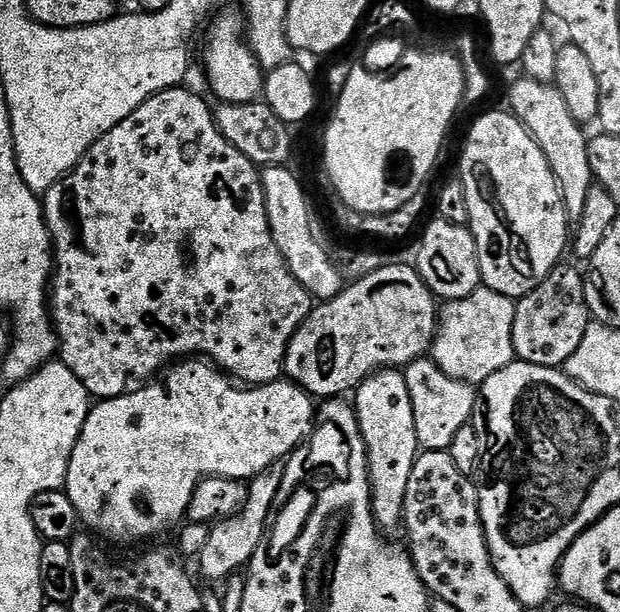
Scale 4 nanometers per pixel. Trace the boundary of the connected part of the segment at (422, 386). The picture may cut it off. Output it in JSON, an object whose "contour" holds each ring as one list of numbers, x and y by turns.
{"contour":[[423,357,412,361,404,368,404,376,408,381,408,397,412,397,412,417,416,417,416,437,418,446,422,451,449,451,456,433,464,429,476,415,476,391,471,384,448,377,438,366,433,358]]}

